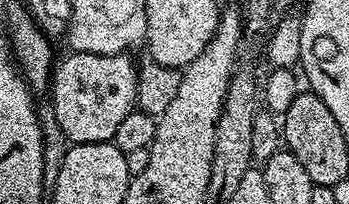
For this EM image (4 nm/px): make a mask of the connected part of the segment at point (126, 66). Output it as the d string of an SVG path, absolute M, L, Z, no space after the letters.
M67 53L67 58L57 63L52 71L52 81L48 87L48 99L56 110L56 121L67 143L92 144L109 142L116 136L124 116L136 108L136 84L138 83L138 66L129 53L125 54L76 54Z

